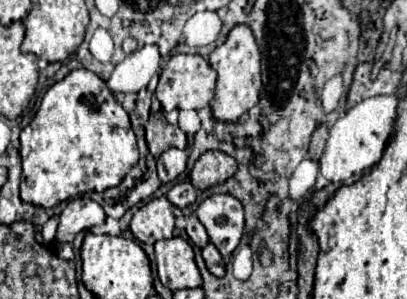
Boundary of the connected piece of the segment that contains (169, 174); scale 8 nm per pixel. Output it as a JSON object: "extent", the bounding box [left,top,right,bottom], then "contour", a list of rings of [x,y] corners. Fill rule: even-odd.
{"extent":[158,149,186,183],"contour":[[[168,149],[158,157],[158,177],[162,183],[174,181],[186,169],[186,151]]]}

